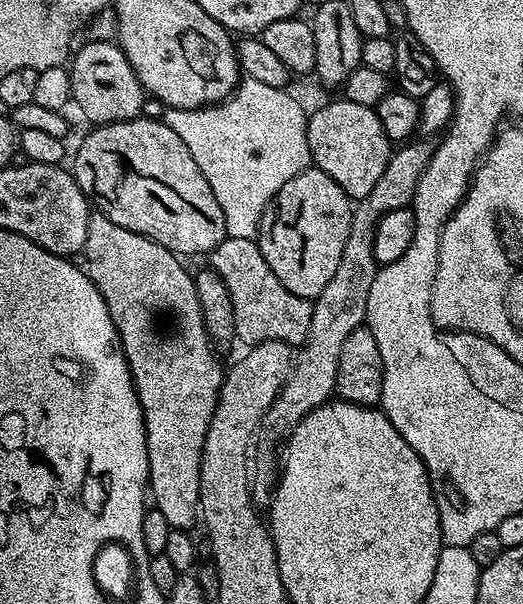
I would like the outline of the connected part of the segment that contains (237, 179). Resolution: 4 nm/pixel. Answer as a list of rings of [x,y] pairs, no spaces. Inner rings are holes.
[[[243,79],[234,93],[221,104],[211,104],[204,108],[166,108],[164,114],[161,113],[162,123],[168,126],[168,130],[176,130],[180,142],[188,146],[188,154],[192,154],[196,166],[200,166],[200,174],[208,178],[208,186],[212,186],[212,194],[216,194],[220,210],[224,210],[227,236],[257,240],[264,210],[280,186],[284,186],[284,182],[292,182],[296,174],[311,167],[306,129],[308,112],[307,109],[302,109],[302,104],[296,97],[289,96],[288,93],[286,88]]]

